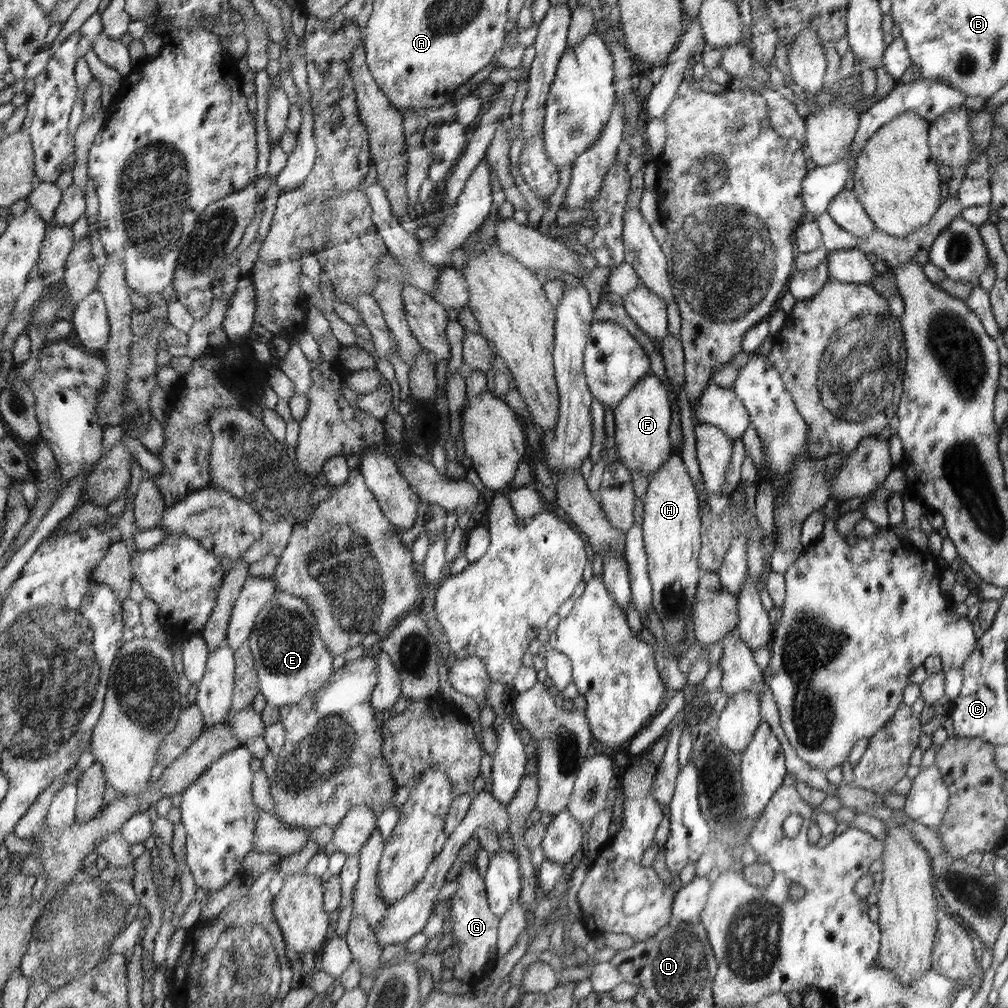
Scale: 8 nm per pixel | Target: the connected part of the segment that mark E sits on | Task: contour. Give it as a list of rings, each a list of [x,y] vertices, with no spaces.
[[[276,589],[275,598],[260,611],[247,643],[254,655],[259,692],[265,698],[266,710],[303,702],[334,675],[334,656],[320,636],[312,609],[300,597],[290,593]]]

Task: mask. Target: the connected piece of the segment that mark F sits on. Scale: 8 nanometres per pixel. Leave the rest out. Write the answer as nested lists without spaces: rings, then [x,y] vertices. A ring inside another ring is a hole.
[[[651,373],[640,379],[619,407],[613,410],[616,423],[615,446],[618,447],[620,462],[629,472],[643,472],[649,479],[666,463],[674,450],[669,438],[672,408],[669,393],[666,392],[663,381]]]

